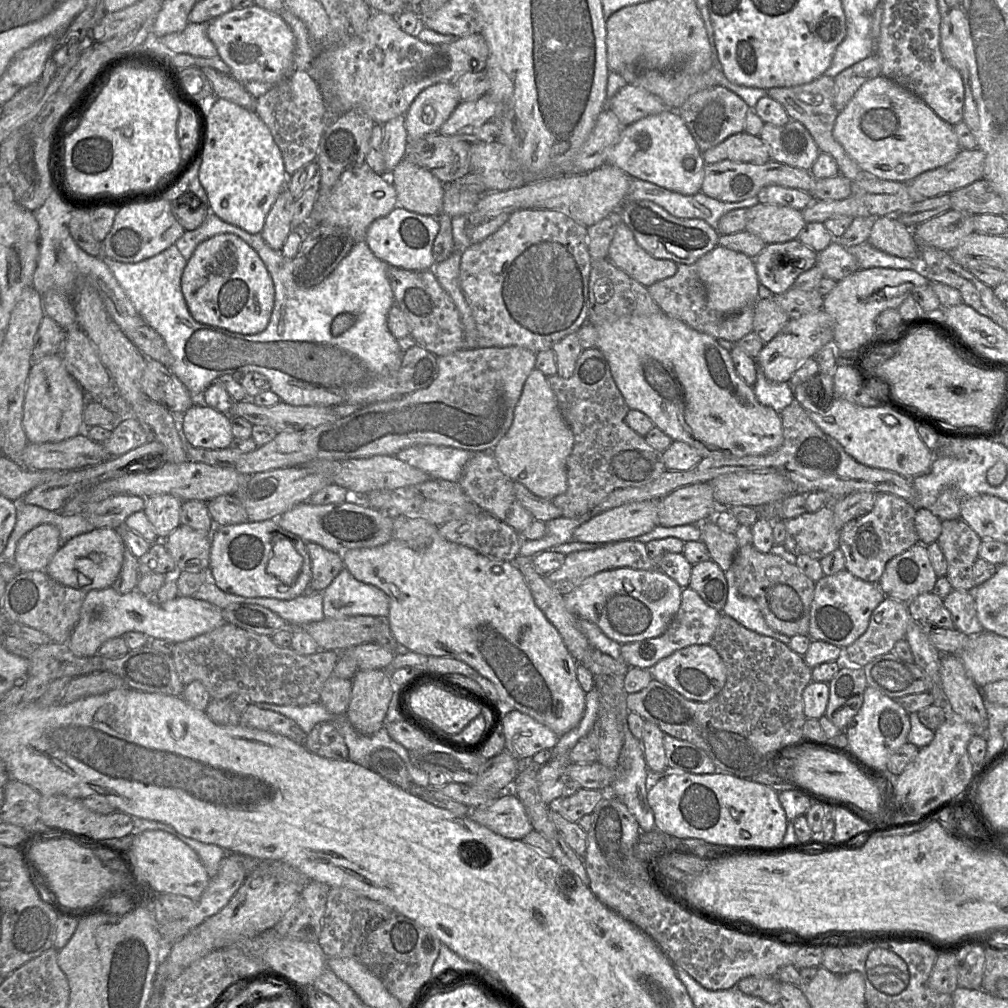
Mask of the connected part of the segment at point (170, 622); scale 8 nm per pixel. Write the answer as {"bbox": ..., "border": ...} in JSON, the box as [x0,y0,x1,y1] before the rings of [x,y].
{"bbox":[67,586,223,657],"border":[[[110,586],[91,590],[85,594],[79,621],[67,645],[74,655],[91,657],[98,654],[98,649],[104,642],[111,638],[122,637],[126,632],[141,632],[150,639],[178,643],[208,633],[223,624],[222,609],[207,601],[178,596],[165,603],[154,604],[137,590],[120,594]]]}

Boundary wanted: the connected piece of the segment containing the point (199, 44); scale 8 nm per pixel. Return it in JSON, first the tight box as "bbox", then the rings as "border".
{"bbox":[159,23,218,58],"border":[[[188,23],[186,28],[178,33],[172,33],[159,38],[159,41],[176,53],[189,54],[205,58],[218,57],[218,51],[207,34],[209,23]]]}

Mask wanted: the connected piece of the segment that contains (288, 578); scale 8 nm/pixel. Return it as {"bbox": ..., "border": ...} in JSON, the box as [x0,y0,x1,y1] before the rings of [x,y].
{"bbox":[266,538,303,586],"border":[[[281,538],[273,544],[266,571],[289,586],[296,581],[302,565],[303,559],[292,542],[288,538]]]}

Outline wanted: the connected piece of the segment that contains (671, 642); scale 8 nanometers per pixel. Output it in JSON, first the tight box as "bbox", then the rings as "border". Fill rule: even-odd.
{"bbox":[621,588,721,670],"border":[[[683,588],[680,607],[666,630],[654,638],[622,644],[621,656],[629,667],[650,670],[658,661],[679,649],[690,645],[710,644],[721,616],[721,612],[707,605],[692,588]]]}

